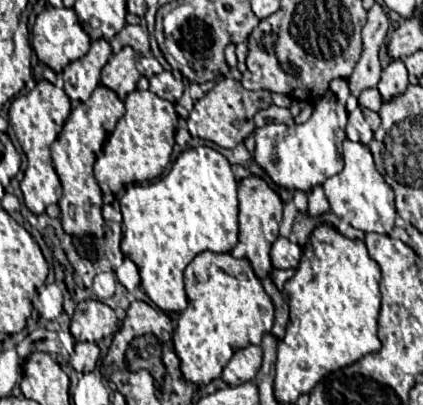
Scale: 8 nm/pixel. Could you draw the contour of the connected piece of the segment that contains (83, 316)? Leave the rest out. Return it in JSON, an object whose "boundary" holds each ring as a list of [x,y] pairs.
{"boundary":[[[82,301],[70,323],[70,332],[76,341],[100,341],[114,335],[120,327],[116,313],[102,301]]]}

